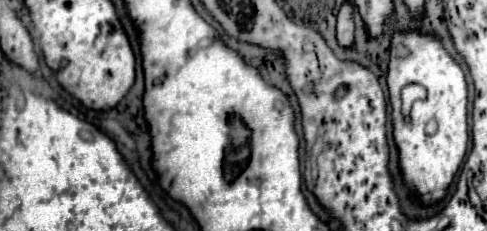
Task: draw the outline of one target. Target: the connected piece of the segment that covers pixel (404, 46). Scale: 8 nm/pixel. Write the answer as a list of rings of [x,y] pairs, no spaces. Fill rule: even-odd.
[[[420,29],[396,31],[390,39],[388,89],[394,109],[394,141],[400,151],[404,183],[412,187],[424,203],[434,203],[446,195],[468,147],[468,85],[464,69],[448,55],[438,35]],[[408,83],[418,83],[428,93],[426,99],[412,105],[412,121],[404,119],[398,103],[398,93]],[[430,119],[438,123],[434,135],[424,131]]]

